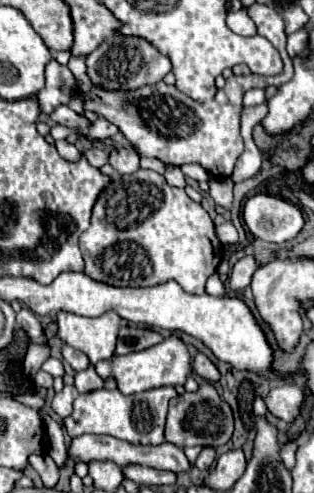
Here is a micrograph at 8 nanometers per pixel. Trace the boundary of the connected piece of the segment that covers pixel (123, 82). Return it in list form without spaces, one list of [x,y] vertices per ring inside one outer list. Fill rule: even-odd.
[[[113,34],[87,56],[87,76],[91,84],[101,86],[101,90],[137,90],[143,86],[151,86],[161,82],[169,70],[169,58],[165,58],[151,42],[145,42],[145,38],[123,34]]]

